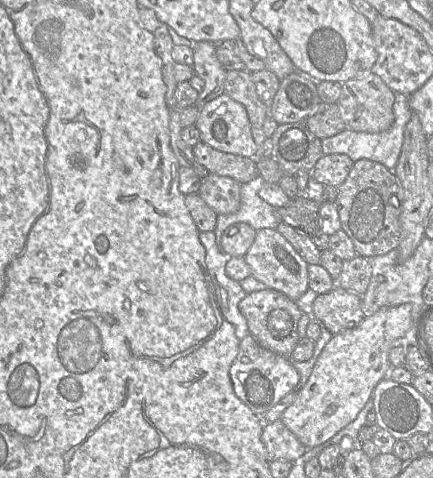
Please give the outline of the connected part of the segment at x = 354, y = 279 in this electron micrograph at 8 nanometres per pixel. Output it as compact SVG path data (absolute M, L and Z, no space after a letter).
M356 255L350 260L343 261L336 285L362 296L368 288L371 276L372 267L368 260Z

